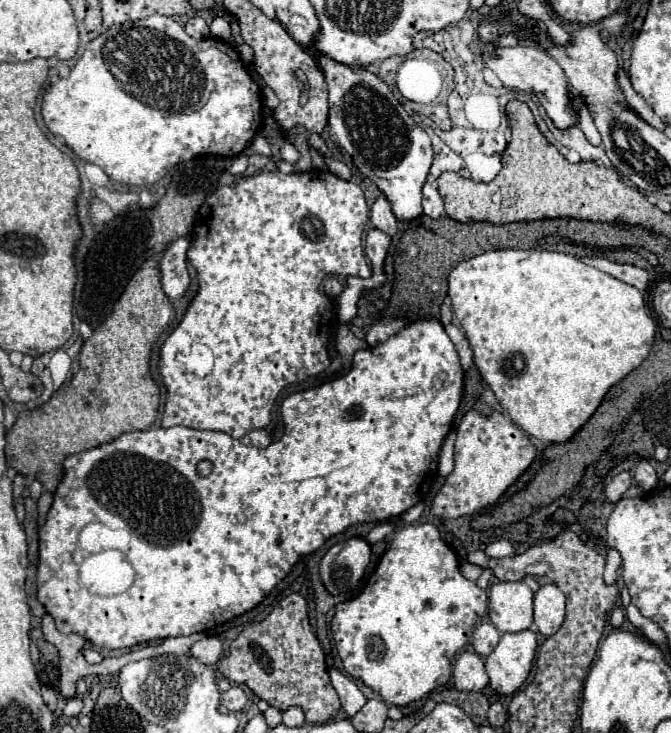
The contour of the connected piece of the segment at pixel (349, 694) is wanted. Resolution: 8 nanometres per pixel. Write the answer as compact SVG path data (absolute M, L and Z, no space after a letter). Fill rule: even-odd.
M330 669L330 677L334 683L334 689L338 691L340 699L342 699L342 707L348 713L348 717L354 717L364 705L366 705L366 697L362 695L362 691L354 685L354 681L350 681L346 675L342 675L338 669Z

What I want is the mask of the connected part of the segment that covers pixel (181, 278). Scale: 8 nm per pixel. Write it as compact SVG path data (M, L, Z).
M190 237L176 239L160 259L160 283L162 291L170 299L182 297L190 285L190 275L186 269L186 249L190 243Z

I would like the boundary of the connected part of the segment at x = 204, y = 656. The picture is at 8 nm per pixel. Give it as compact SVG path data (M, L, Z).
M204 637L200 641L196 641L190 649L192 657L198 659L204 665L214 665L220 659L222 653L222 643L216 637Z

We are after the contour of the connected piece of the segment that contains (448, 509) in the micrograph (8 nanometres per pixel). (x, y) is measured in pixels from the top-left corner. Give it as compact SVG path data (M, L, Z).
M468 411L456 435L454 471L446 477L446 483L436 493L432 513L440 519L456 519L496 503L498 497L530 467L534 453L536 449L528 435L500 411L494 411L490 417Z

